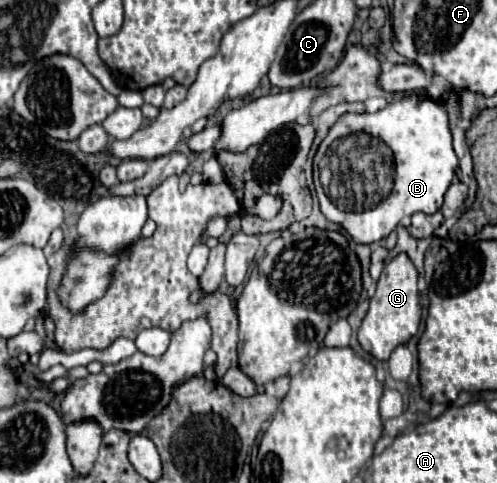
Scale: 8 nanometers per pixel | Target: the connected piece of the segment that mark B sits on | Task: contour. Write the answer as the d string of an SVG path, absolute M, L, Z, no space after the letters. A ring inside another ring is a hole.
M404 96L400 100L392 100L386 108L378 112L362 112L362 114L342 114L336 124L330 128L328 136L322 140L313 161L313 180L319 206L324 216L340 224L358 244L372 244L380 238L386 238L404 216L412 216L414 212L426 212L432 214L440 210L442 198L454 180L454 170L458 166L458 158L452 150L452 134L448 128L448 114L446 108L426 96ZM350 132L368 132L380 140L384 140L390 150L394 152L396 160L396 178L392 192L370 212L340 212L337 206L332 204L330 198L326 198L324 189L319 180L318 162L324 156L326 148L340 136L346 136Z

